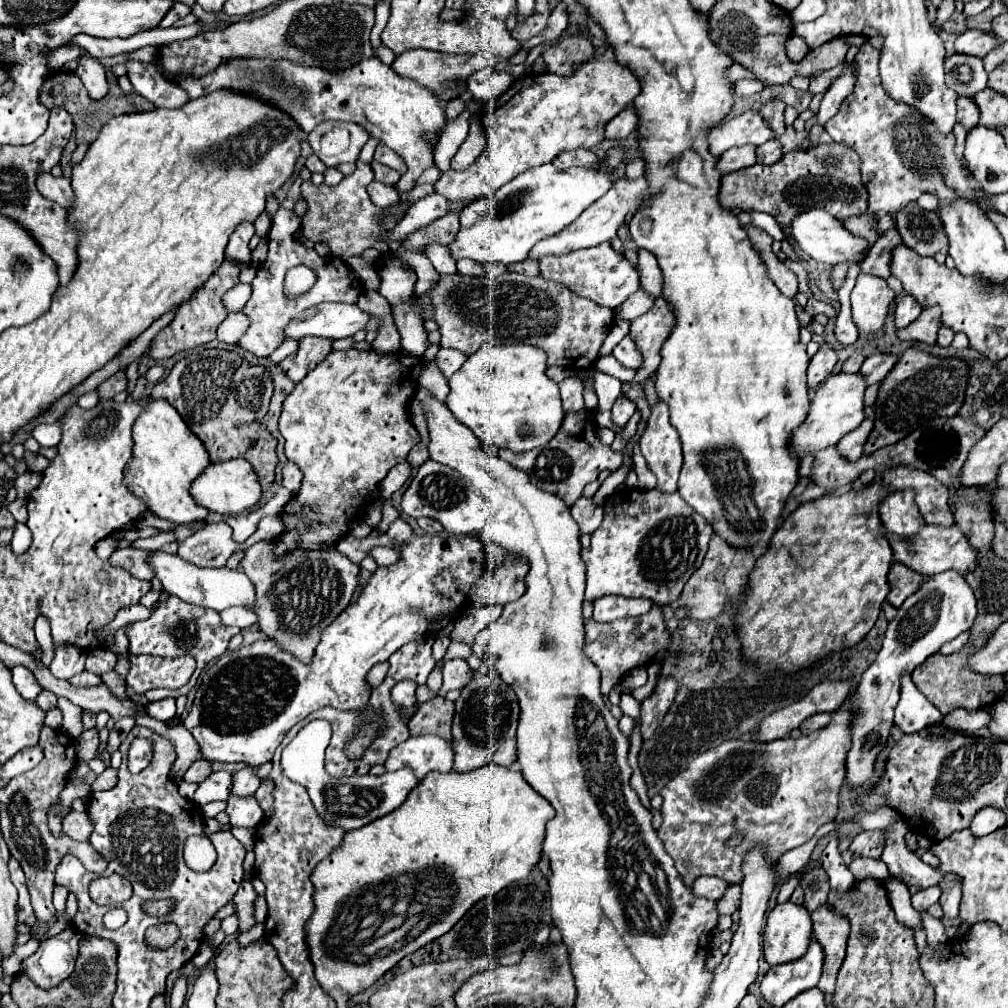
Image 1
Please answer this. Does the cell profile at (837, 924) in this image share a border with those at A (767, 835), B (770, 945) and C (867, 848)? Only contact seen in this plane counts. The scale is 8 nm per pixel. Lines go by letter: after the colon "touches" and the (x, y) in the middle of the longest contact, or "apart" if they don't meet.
A: apart
B: touches (812, 924)
C: apart

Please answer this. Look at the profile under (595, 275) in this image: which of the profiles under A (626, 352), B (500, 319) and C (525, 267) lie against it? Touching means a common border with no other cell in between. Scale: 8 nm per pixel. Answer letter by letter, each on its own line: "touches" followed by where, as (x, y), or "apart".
A: apart
B: touches (575, 293)
C: touches (538, 267)

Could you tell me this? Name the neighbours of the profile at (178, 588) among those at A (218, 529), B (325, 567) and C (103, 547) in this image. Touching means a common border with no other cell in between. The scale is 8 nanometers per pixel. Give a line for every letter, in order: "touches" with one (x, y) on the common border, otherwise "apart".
A: touches (198, 565)
B: touches (251, 583)
C: apart

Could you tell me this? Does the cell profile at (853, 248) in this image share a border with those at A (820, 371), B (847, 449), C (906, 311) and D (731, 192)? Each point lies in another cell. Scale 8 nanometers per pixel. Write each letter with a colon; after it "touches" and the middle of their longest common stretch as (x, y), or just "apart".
A: apart
B: apart
C: apart
D: touches (811, 209)

